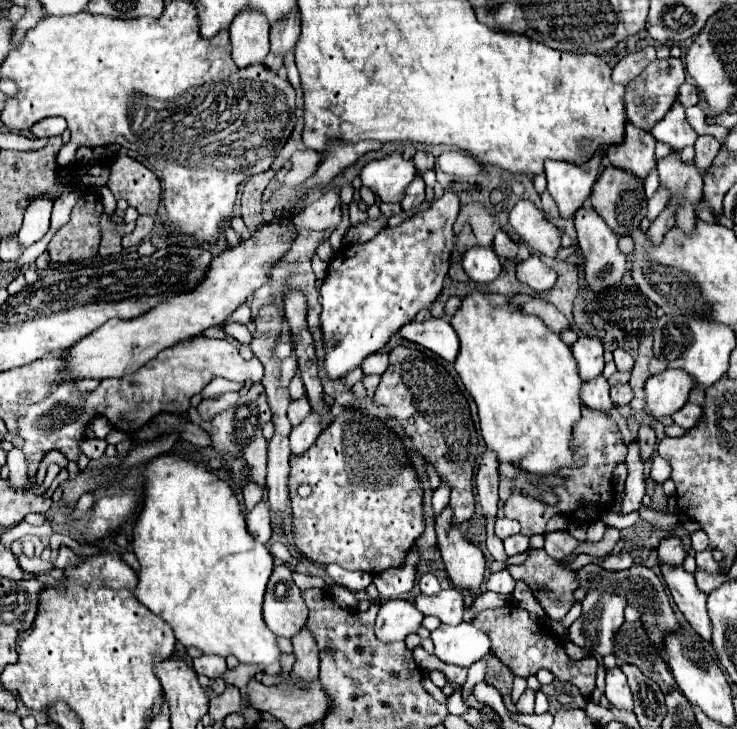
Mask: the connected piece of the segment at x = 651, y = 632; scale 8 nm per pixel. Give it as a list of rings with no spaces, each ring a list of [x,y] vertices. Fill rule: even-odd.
[[[588,564],[582,570],[578,570],[576,576],[578,576],[580,586],[586,588],[588,592],[594,590],[594,588],[596,590],[598,588],[600,590],[614,590],[614,592],[622,592],[628,598],[628,602],[634,602],[640,608],[640,612],[642,612],[640,622],[644,622],[644,630],[650,636],[650,640],[652,640],[654,646],[662,646],[662,636],[666,632],[676,632],[680,628],[678,620],[676,620],[676,616],[672,612],[672,606],[668,602],[668,596],[664,592],[662,580],[650,568],[636,564],[636,566],[632,566],[628,570],[622,570],[622,572],[608,572],[608,570],[602,570],[600,566]]]

